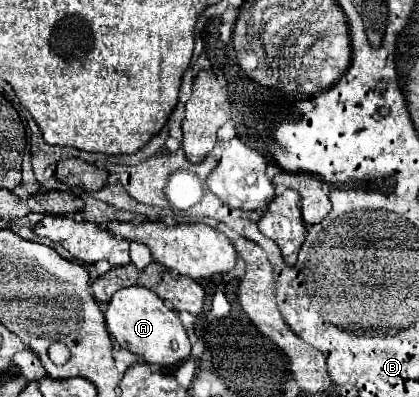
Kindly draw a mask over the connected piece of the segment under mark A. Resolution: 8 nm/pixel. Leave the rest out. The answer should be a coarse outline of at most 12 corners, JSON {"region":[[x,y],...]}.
{"region":[[142,286],[104,312],[116,342],[146,364],[190,356],[178,312]]}

